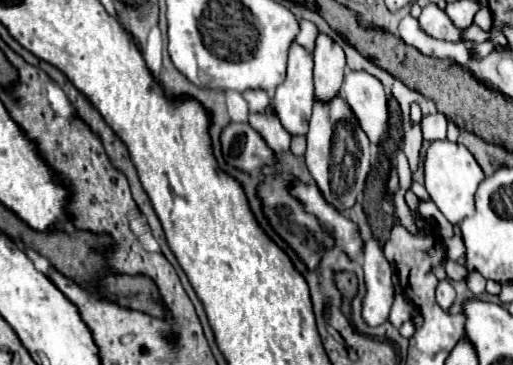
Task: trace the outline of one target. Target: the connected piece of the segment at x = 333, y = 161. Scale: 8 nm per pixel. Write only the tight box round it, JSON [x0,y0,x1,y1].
[305,96,373,212]

